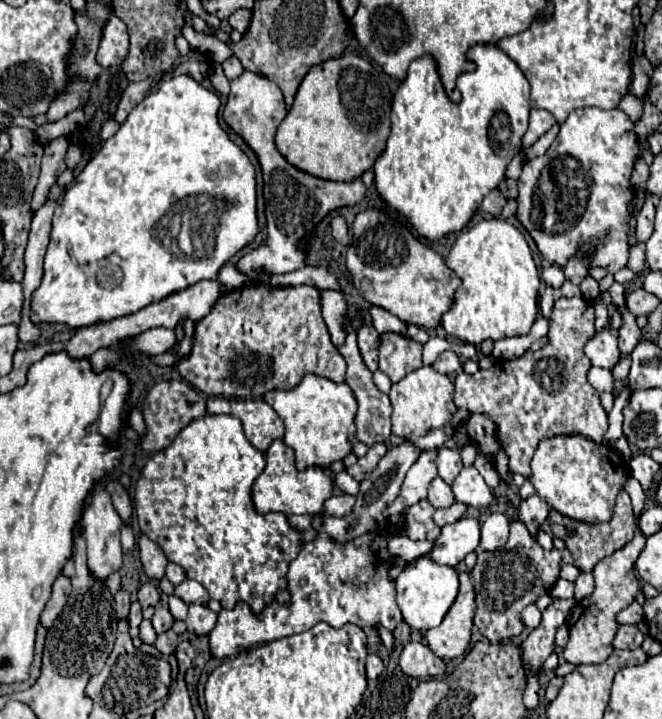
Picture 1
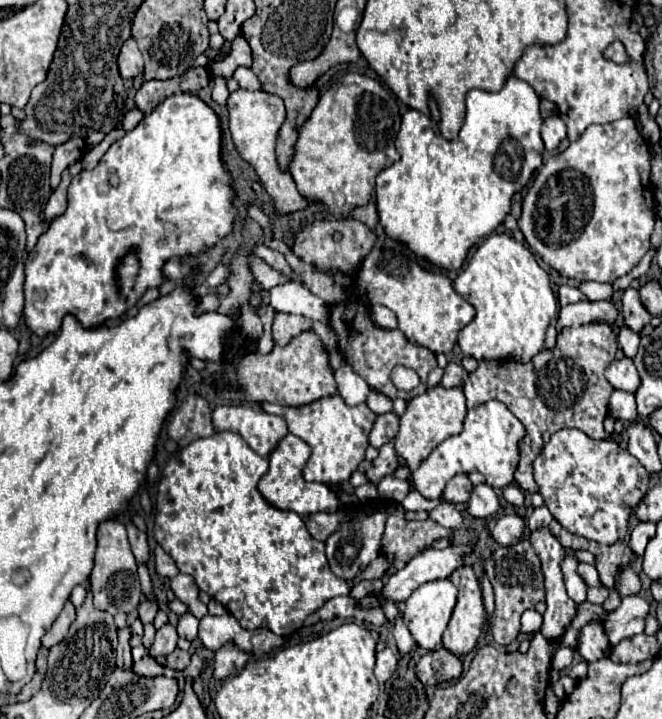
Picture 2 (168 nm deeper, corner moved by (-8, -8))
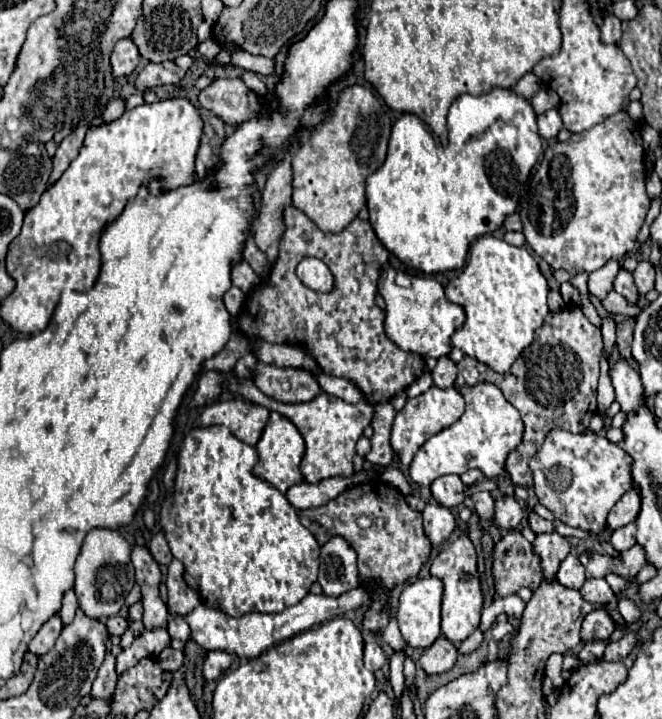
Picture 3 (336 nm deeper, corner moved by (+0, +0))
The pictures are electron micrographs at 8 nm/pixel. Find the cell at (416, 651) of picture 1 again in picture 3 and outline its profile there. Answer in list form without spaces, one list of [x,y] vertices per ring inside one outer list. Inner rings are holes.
[[[439,636],[433,646],[425,648],[417,664],[425,670],[425,674],[443,674],[451,670],[457,662],[457,648],[445,638]]]

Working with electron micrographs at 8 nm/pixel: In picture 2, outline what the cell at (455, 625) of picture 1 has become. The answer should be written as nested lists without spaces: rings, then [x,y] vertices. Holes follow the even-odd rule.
[[[471,566],[457,568],[449,580],[457,586],[459,596],[453,608],[451,622],[443,634],[443,646],[455,656],[467,654],[475,648],[481,628],[485,624],[485,608],[481,598],[481,586]]]

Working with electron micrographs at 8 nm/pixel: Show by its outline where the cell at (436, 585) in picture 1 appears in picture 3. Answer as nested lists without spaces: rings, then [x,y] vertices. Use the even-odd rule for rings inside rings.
[[[435,576],[419,578],[403,588],[399,596],[399,608],[397,608],[397,620],[399,630],[403,634],[403,640],[413,648],[427,648],[441,636],[441,596],[443,596],[443,582]]]

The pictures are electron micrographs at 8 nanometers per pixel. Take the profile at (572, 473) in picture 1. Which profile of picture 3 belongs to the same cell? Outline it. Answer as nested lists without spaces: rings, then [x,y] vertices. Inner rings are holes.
[[[561,428],[551,430],[547,434],[541,450],[531,458],[529,466],[533,472],[533,488],[535,488],[539,502],[545,508],[549,508],[553,512],[553,516],[557,520],[561,520],[563,524],[593,532],[597,536],[605,532],[607,516],[609,516],[611,508],[615,506],[615,502],[633,488],[633,474],[631,474],[633,460],[629,458],[629,454],[623,448],[619,448],[617,444],[609,442],[603,434],[595,434],[595,432],[571,434]]]

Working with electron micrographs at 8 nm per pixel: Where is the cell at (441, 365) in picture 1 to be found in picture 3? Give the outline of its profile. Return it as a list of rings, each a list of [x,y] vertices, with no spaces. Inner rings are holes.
[[[443,356],[437,360],[437,366],[433,368],[433,382],[439,386],[439,388],[449,388],[453,386],[455,382],[455,376],[457,376],[457,366],[451,358]]]

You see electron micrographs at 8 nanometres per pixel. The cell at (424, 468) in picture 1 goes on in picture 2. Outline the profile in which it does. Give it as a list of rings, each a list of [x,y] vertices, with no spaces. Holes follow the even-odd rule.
[[[489,400],[467,412],[465,430],[459,436],[451,436],[441,442],[429,458],[411,474],[415,490],[425,498],[441,498],[445,484],[455,474],[469,474],[479,470],[485,474],[487,484],[493,488],[505,488],[513,484],[513,472],[519,462],[519,442],[525,438],[525,426],[511,414],[511,410],[497,400]]]

